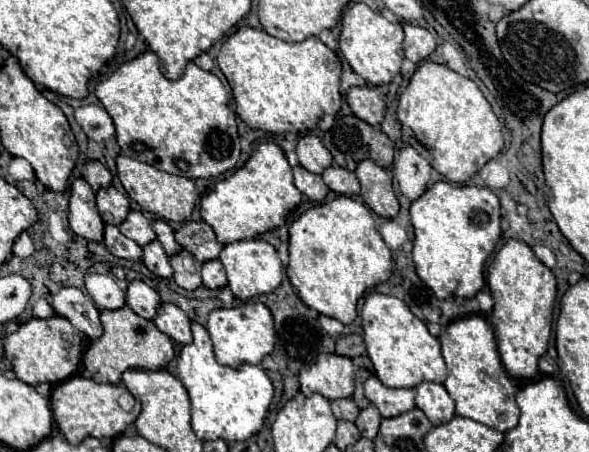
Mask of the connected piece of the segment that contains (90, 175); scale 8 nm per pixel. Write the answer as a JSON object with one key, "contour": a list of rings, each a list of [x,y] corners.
{"contour":[[[97,160],[85,164],[85,168],[83,168],[83,178],[91,184],[91,188],[93,188],[95,192],[99,192],[101,188],[111,186],[111,172],[107,170],[107,166],[103,166],[103,164],[97,162]]]}

